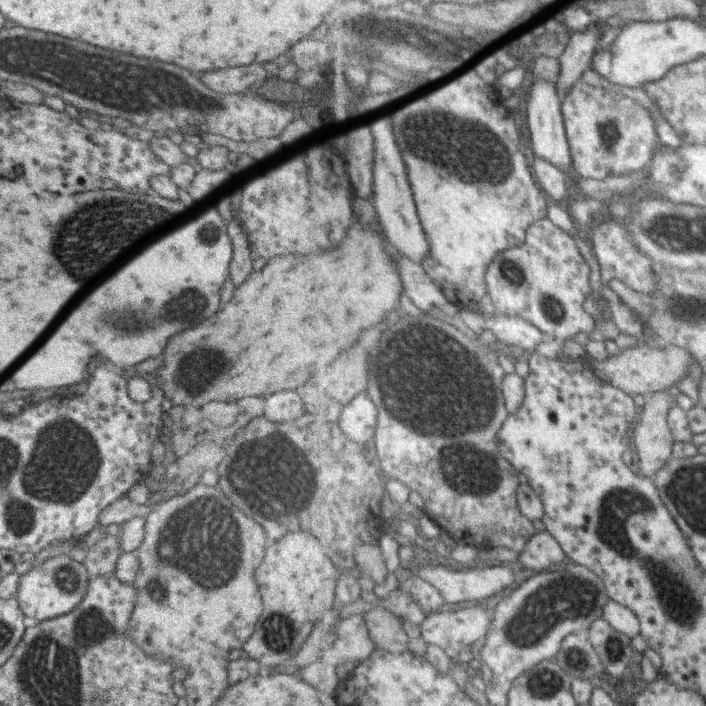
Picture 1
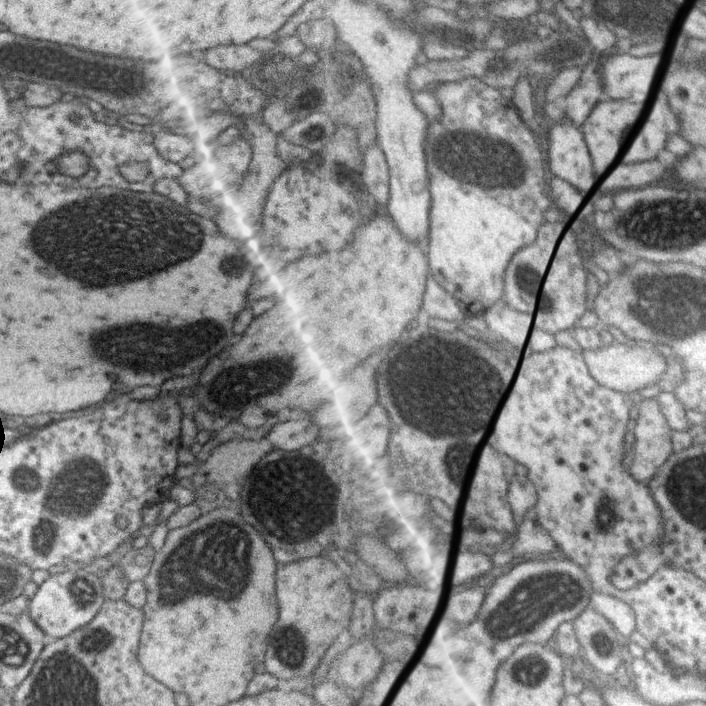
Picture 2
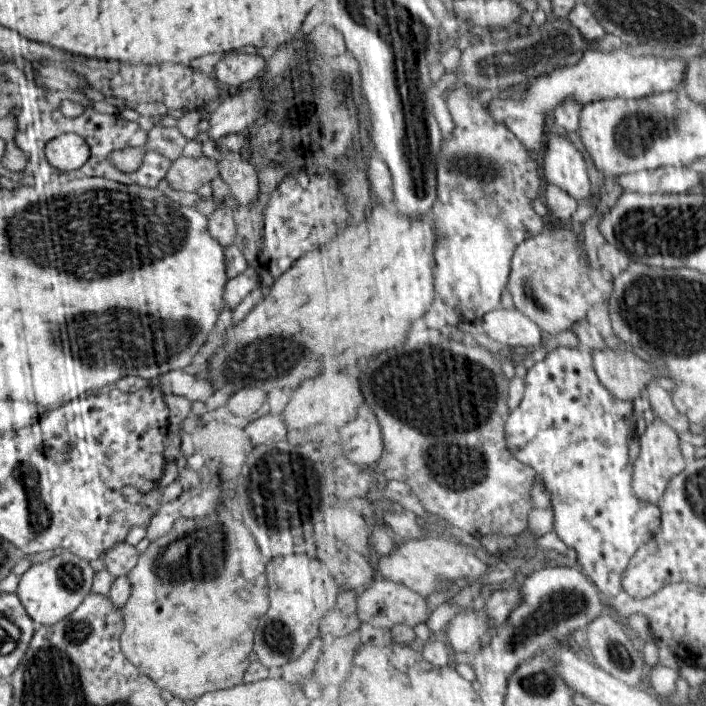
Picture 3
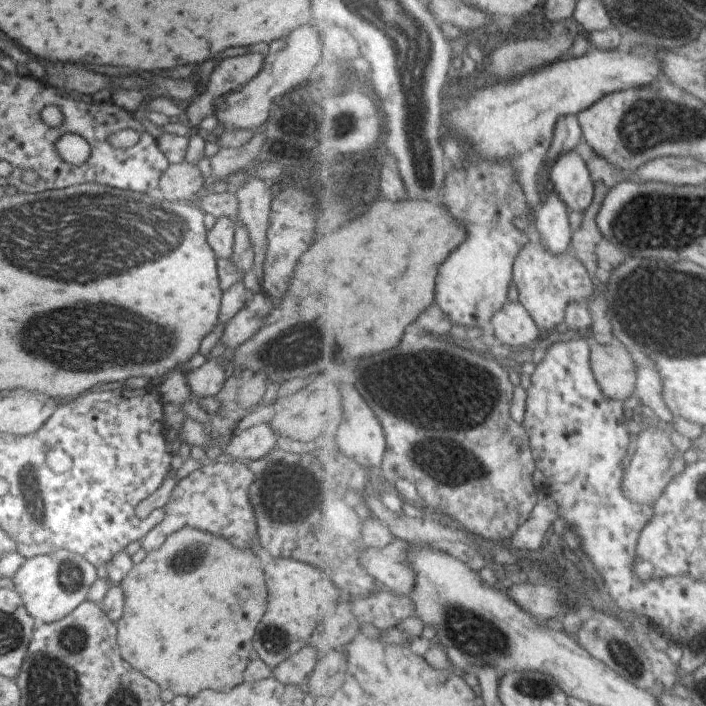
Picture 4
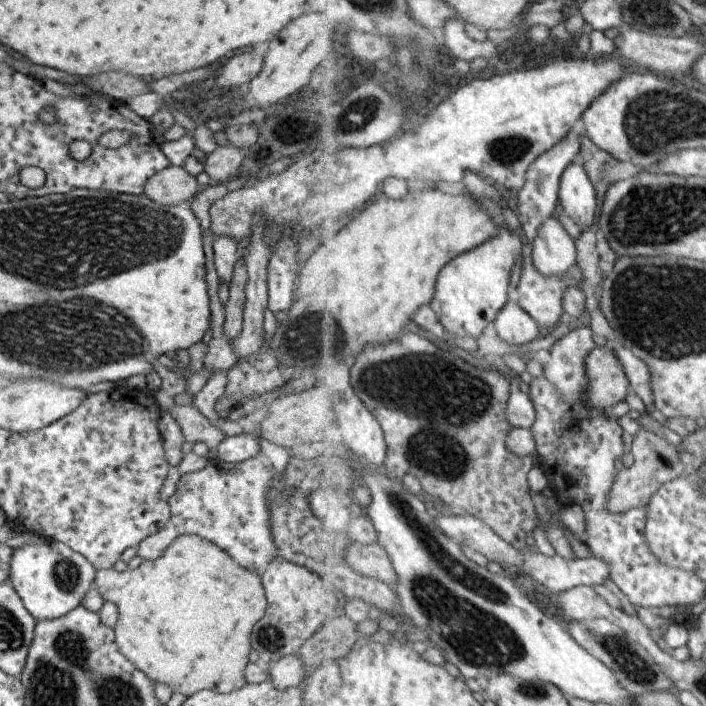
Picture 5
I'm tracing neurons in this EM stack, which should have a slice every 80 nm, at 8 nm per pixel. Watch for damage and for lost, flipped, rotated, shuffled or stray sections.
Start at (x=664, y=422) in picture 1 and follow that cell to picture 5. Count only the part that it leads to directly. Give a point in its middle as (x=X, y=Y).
(x=652, y=462)

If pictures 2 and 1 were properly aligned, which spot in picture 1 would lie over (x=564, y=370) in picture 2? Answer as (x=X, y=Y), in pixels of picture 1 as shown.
(x=569, y=375)

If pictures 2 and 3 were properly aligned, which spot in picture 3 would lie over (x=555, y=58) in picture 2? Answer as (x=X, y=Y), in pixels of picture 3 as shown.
(x=546, y=60)

